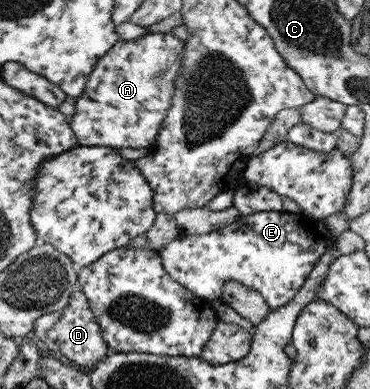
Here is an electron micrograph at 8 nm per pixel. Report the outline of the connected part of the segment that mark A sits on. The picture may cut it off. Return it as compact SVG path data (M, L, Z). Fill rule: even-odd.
M170 32L147 33L135 40L119 39L99 59L83 94L75 99L76 114L69 122L80 145L150 149L173 104L175 79L185 53L183 45L185 42Z

